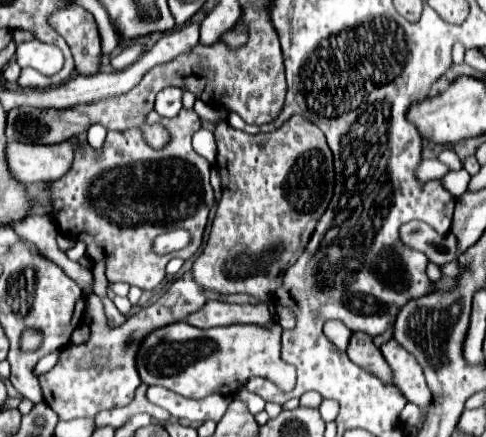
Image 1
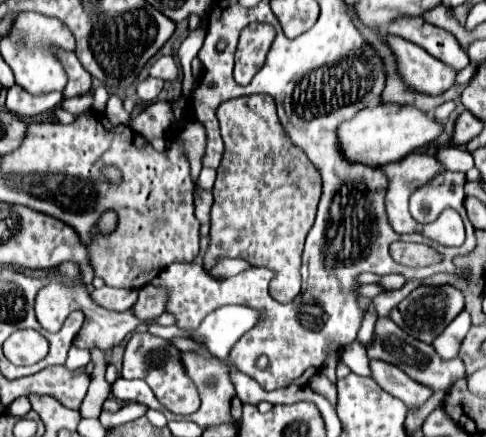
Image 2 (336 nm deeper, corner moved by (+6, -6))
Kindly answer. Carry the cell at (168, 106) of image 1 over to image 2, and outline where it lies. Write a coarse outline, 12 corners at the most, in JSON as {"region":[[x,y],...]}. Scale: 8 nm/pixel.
{"region":[[146,77],[138,81],[138,99],[150,103],[164,87],[162,79]]}

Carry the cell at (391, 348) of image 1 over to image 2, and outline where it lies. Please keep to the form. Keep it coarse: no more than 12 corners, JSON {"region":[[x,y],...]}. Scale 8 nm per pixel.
{"region":[[378,317],[370,359],[444,391],[464,377],[460,357],[442,359],[390,317]]}

